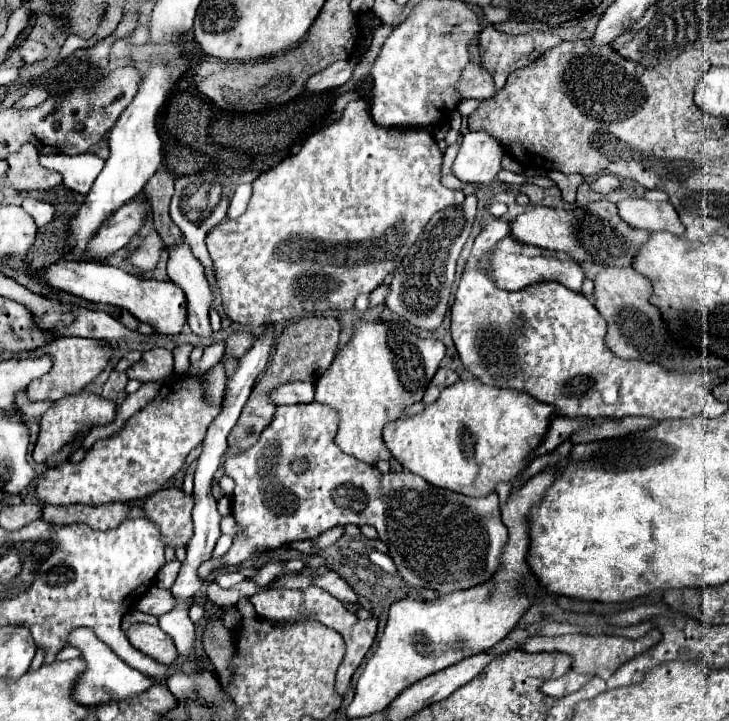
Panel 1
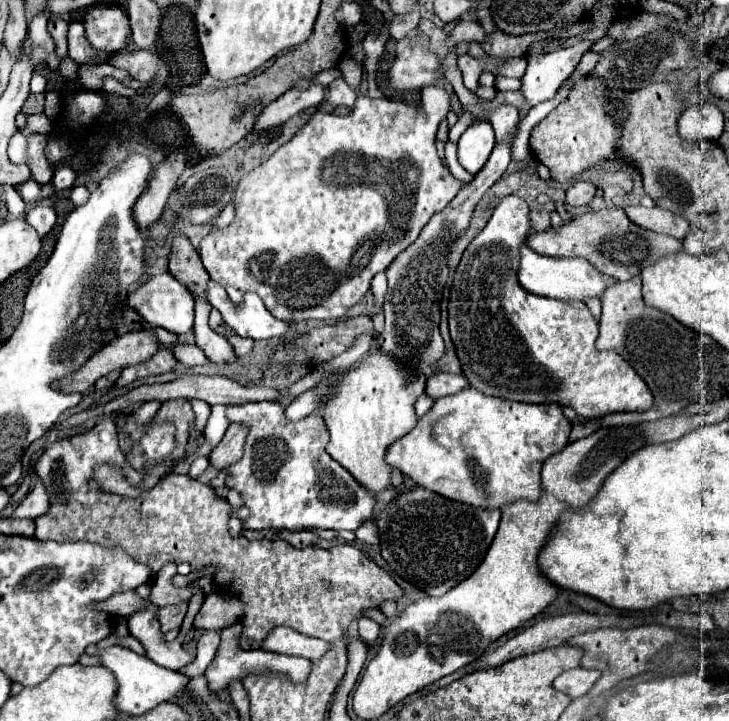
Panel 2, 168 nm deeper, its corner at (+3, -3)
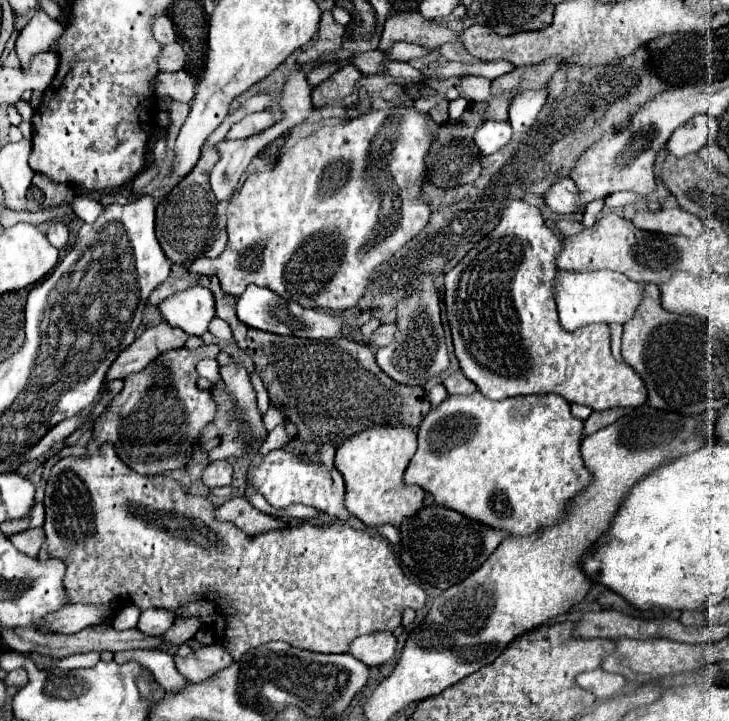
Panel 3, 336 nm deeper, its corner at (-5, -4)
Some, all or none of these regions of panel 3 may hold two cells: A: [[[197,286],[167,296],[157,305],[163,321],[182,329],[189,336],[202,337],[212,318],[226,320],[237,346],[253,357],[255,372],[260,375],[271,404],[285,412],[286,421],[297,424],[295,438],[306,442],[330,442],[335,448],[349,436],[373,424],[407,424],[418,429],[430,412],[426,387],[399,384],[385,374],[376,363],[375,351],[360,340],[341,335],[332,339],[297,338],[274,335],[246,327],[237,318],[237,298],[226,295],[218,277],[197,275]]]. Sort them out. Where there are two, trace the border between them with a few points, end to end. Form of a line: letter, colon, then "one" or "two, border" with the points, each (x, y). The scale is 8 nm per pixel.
A: two, border (198, 285), (203, 285), (212, 294), (215, 316)

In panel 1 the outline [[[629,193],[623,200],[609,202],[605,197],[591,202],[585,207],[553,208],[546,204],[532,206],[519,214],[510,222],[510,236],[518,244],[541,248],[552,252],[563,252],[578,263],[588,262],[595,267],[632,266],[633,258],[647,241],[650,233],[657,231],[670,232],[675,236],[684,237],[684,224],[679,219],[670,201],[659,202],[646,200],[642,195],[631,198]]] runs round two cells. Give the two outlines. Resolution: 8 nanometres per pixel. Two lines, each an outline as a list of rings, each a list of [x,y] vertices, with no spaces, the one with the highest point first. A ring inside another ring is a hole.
[[[629,193],[623,200],[615,200],[618,214],[630,228],[645,230],[652,233],[657,231],[670,232],[675,236],[684,237],[684,224],[679,219],[670,201],[659,202],[646,200],[642,195],[631,198]]]
[[[605,197],[585,207],[553,208],[546,204],[532,206],[510,222],[510,236],[518,244],[541,248],[552,252],[563,252],[578,263],[588,262],[595,267],[632,266],[633,258],[650,236],[645,230],[630,228],[620,218],[615,200]]]

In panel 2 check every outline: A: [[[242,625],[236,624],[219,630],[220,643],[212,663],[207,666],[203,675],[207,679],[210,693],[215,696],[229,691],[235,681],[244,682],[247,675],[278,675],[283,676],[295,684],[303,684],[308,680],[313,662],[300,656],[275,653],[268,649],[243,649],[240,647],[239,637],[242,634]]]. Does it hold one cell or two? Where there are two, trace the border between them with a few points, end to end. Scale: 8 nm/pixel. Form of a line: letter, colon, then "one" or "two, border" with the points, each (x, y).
A: one

